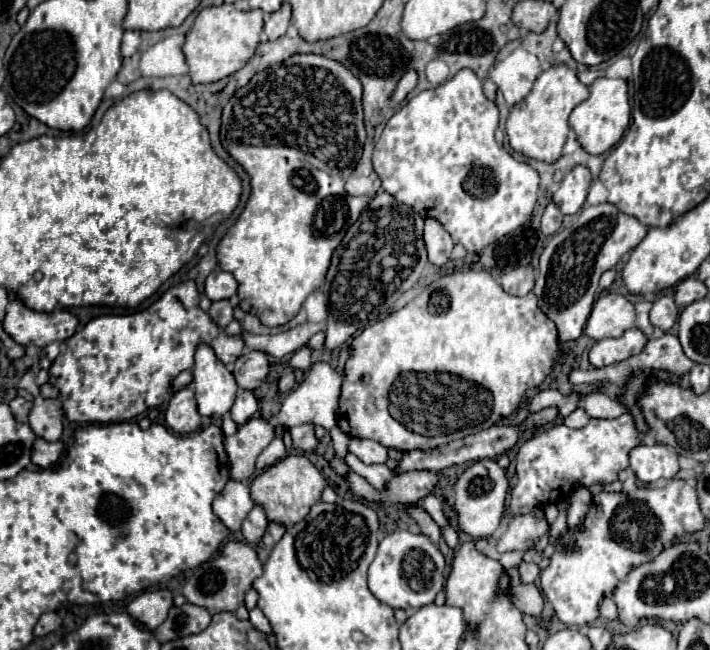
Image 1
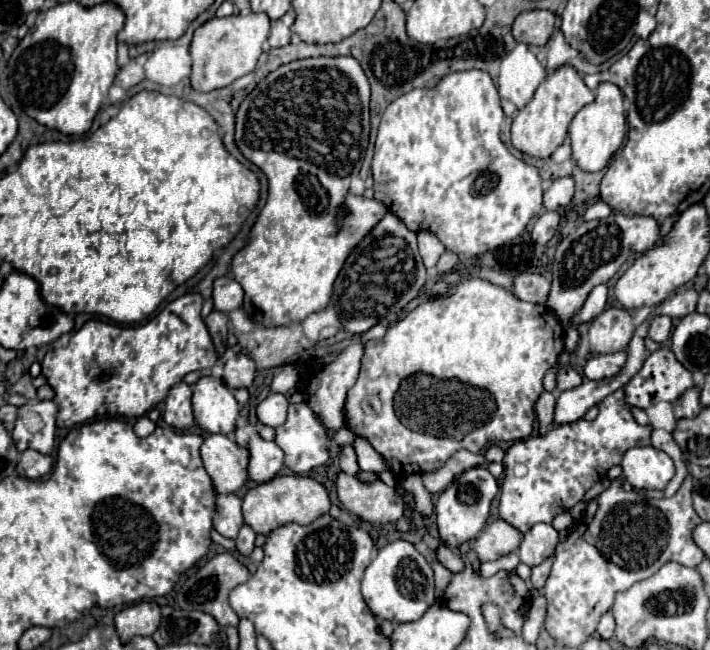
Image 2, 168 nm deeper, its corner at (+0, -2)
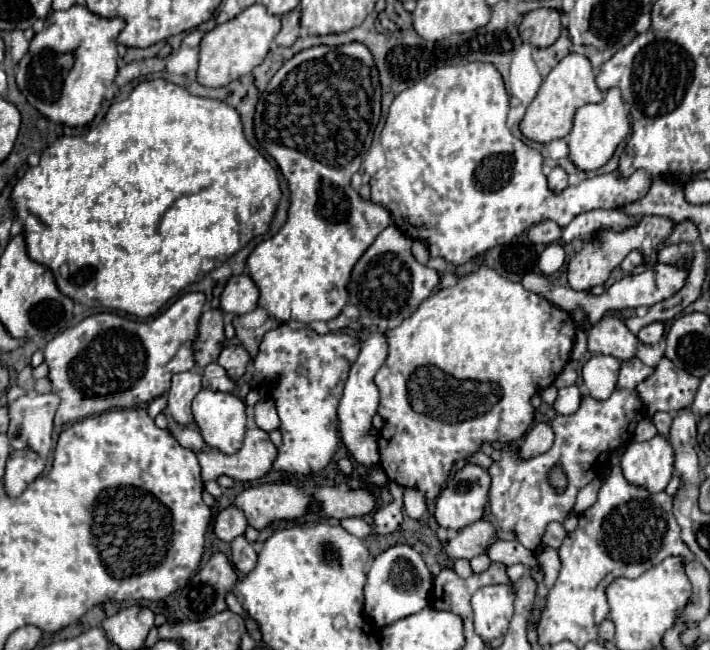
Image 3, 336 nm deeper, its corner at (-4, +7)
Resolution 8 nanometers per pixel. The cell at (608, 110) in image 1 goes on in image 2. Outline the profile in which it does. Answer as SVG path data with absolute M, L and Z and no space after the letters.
M602 82L596 88L596 100L592 104L586 104L570 122L568 134L572 140L572 156L582 170L586 170L586 172L602 170L606 166L606 162L610 160L610 156L624 142L624 134L628 130L628 124L626 124L622 100L624 100L624 94L616 84Z

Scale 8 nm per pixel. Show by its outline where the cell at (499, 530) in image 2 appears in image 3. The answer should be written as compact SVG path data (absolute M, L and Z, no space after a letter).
M480 519L472 525L466 525L452 539L448 539L442 547L442 553L448 559L472 559L484 553L484 545L488 545L488 541L496 541L494 527L490 521Z

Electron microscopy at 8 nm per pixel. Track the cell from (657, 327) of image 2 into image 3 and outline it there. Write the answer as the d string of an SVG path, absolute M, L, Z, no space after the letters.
M656 321L656 323L650 323L650 325L642 327L636 337L638 337L638 341L644 343L644 345L656 345L656 343L660 343L662 335L664 335L664 325Z

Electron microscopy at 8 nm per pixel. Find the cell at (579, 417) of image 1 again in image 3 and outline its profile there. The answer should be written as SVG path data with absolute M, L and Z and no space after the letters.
M592 355L582 367L582 381L596 399L608 399L616 387L620 361L608 355Z

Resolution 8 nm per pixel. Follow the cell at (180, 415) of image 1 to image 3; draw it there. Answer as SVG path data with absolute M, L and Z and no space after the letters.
M184 371L172 377L172 387L168 393L168 407L166 413L176 419L180 425L188 425L194 421L190 405L192 399L202 389L202 375L198 371Z

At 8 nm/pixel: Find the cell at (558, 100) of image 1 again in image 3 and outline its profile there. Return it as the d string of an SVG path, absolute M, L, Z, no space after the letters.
M570 53L544 79L536 99L526 109L520 129L528 139L534 139L538 143L550 143L554 139L562 139L572 129L572 119L574 119L576 109L580 109L582 105L588 105L588 103L600 103L602 99L604 99L604 93L596 85L594 69L592 69L590 61L584 55Z

